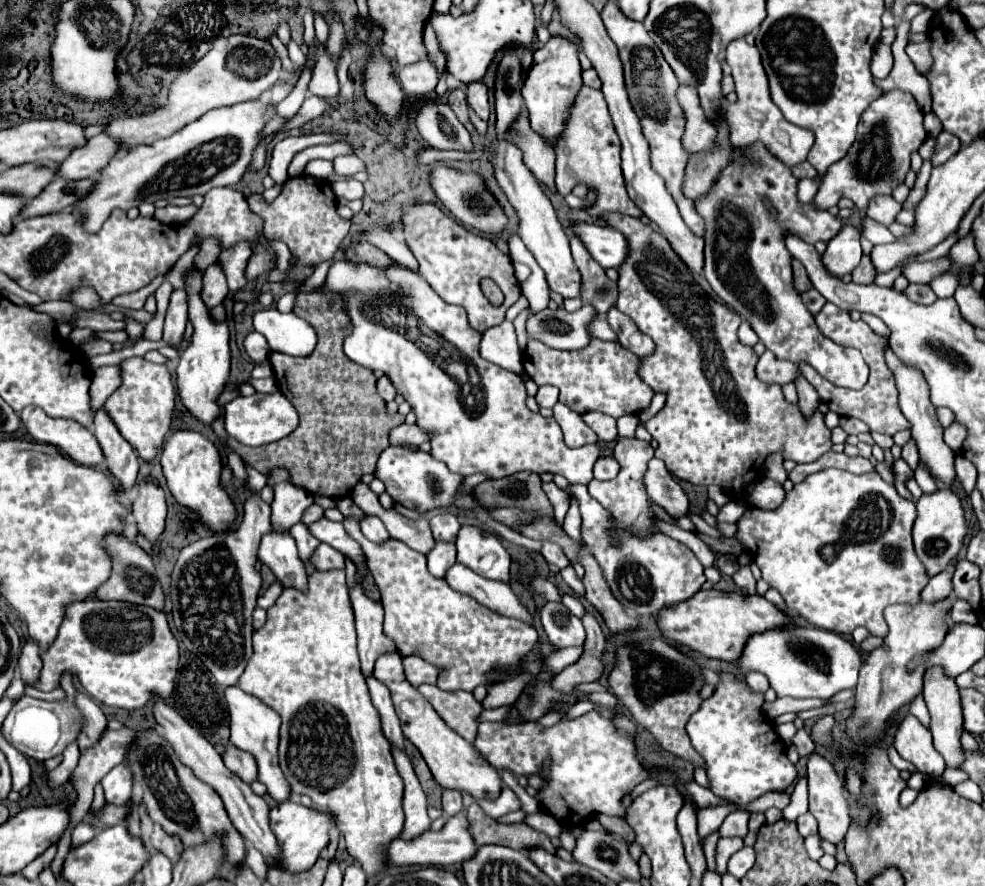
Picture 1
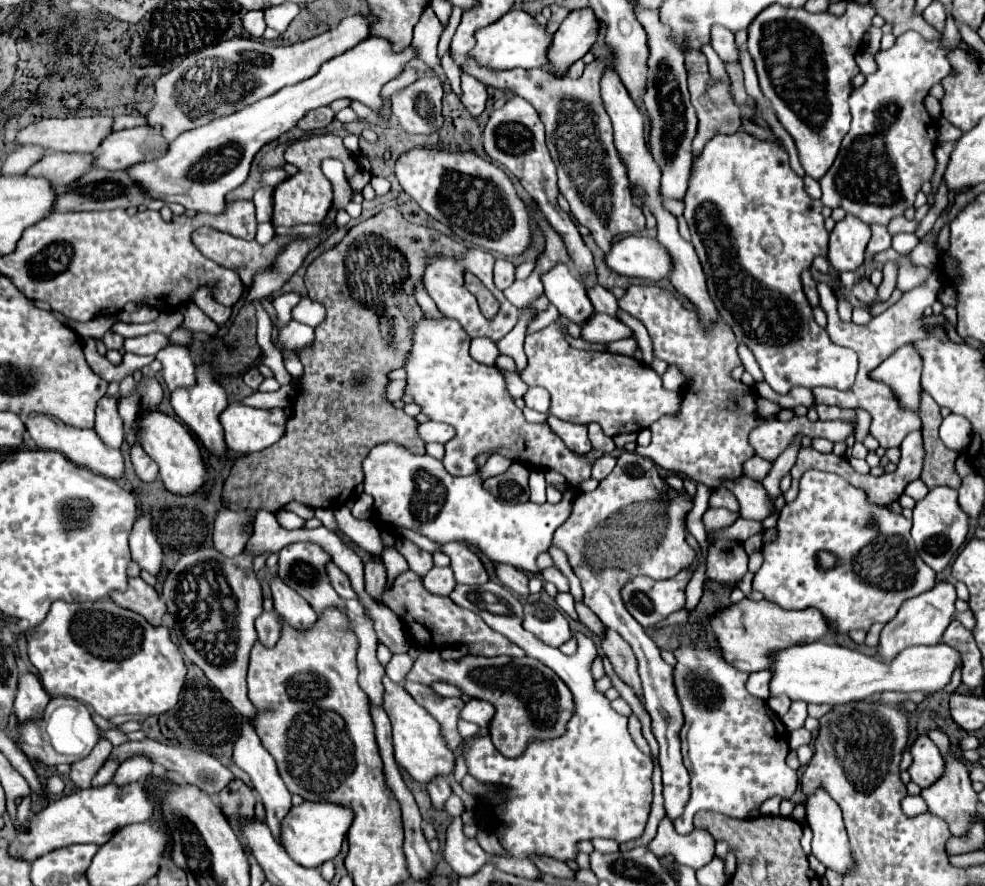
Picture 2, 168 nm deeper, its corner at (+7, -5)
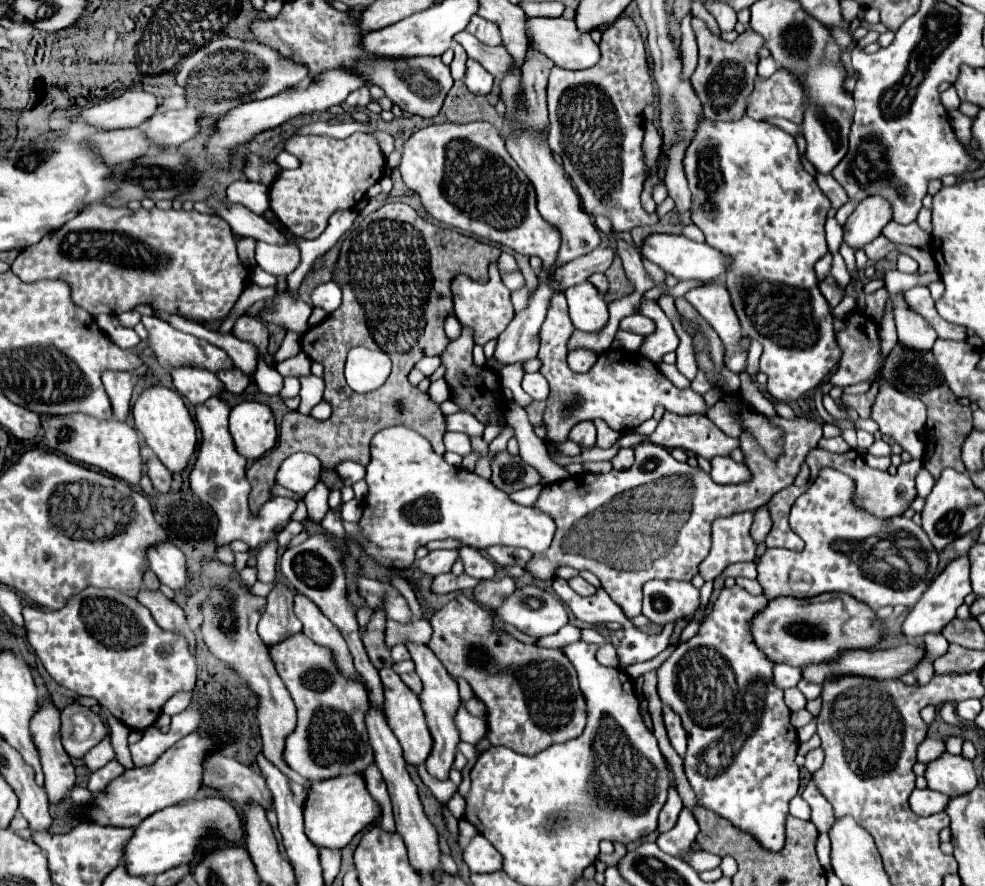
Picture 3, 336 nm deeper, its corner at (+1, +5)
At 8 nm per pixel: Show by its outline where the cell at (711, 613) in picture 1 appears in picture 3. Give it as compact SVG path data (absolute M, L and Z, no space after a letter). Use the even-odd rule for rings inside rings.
M827 592L815 596L817 600L797 600L789 596L779 596L767 602L763 610L759 610L751 618L751 636L755 646L771 660L771 662L781 662L789 666L799 666L803 664L817 664L819 660L833 660L841 650L851 650L851 648L873 648L879 638L883 636L883 622L875 618L875 612L867 608L865 604L859 604L857 600L851 600L851 596L845 596L843 592Z

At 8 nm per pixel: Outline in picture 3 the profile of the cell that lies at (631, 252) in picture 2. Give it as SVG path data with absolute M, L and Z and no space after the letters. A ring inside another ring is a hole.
M651 234L643 240L643 244L639 248L641 248L641 256L645 260L655 262L663 272L675 276L677 280L711 280L711 278L719 278L727 270L727 264L729 264L729 258L719 254L709 244L693 242L693 240L685 238L683 234Z

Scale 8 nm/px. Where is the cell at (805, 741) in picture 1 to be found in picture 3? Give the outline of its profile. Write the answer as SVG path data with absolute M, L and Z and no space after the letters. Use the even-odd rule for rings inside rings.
M821 748L809 750L807 756L805 756L805 768L807 768L809 772L815 772L815 770L821 768L821 764L823 764L823 750L821 750Z

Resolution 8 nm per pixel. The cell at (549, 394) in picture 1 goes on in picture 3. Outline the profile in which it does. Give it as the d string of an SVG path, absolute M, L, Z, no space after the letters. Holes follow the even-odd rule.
M539 372L523 376L523 390L529 396L533 396L535 400L547 400L547 396L549 396L549 384Z

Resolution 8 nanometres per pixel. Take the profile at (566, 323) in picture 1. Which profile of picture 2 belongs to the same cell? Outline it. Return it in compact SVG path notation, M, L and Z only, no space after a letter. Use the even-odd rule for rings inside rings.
M593 314L587 320L587 324L581 326L581 338L589 340L589 342L609 344L615 340L631 338L631 336L633 336L631 328L627 328L623 322L619 322L613 316L607 316L607 314Z

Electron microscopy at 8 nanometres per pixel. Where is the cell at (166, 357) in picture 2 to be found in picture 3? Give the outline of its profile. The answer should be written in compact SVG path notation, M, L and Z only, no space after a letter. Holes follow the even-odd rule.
M179 366L179 368L171 368L169 372L175 390L191 404L201 404L207 398L219 396L223 392L223 384L219 382L219 378L205 368Z

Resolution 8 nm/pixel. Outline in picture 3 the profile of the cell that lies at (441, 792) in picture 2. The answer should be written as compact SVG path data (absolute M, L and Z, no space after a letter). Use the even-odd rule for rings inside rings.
M405 642L413 662L417 664L417 674L423 682L423 692L421 692L421 704L423 704L423 710L427 714L427 724L429 724L429 730L431 730L431 736L433 736L433 752L429 754L425 766L427 766L427 772L431 776L435 776L437 780L447 780L449 778L449 770L453 766L453 758L455 758L455 746L459 742L459 732L453 724L453 716L457 712L457 708L461 706L461 700L459 700L459 692L457 692L457 682L455 678L451 678L447 674L447 670L443 668L443 664L439 662L439 658L429 650L429 646L421 646L421 644L415 644L415 642Z

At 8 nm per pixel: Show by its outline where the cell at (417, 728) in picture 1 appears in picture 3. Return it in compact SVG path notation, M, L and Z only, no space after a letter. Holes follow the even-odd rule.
M383 668L379 674L381 674L383 688L385 688L385 716L387 716L387 724L393 730L393 734L397 736L397 740L399 740L399 744L403 748L403 758L411 766L425 764L427 756L433 750L433 738L431 738L431 732L427 728L427 720L425 720L425 712L421 708L419 696L415 692L411 692L411 688L405 686L405 682L399 678L399 674L393 668Z

